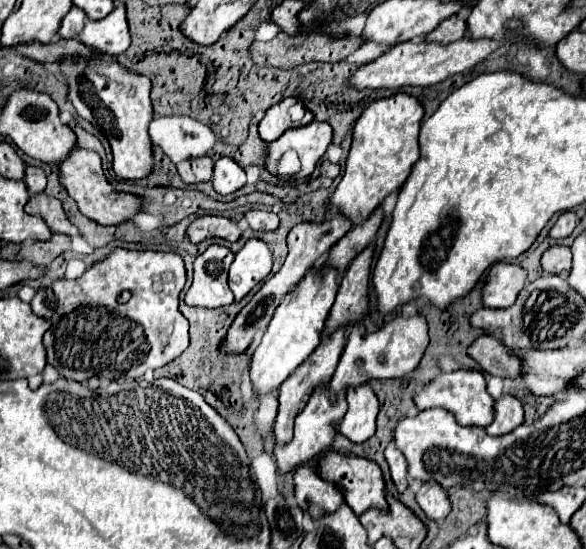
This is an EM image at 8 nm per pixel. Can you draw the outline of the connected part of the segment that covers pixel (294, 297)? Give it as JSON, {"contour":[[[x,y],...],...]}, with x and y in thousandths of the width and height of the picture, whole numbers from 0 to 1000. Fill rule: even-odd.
{"contour":[[[536,490],[522,497],[522,505],[474,556],[444,628],[433,636],[427,650],[423,683],[440,723],[471,712],[502,679],[502,672],[515,665],[515,658],[522,658],[522,650],[543,632],[546,603],[553,596],[553,585],[577,530],[573,505],[577,505],[573,490],[560,494]]]}

